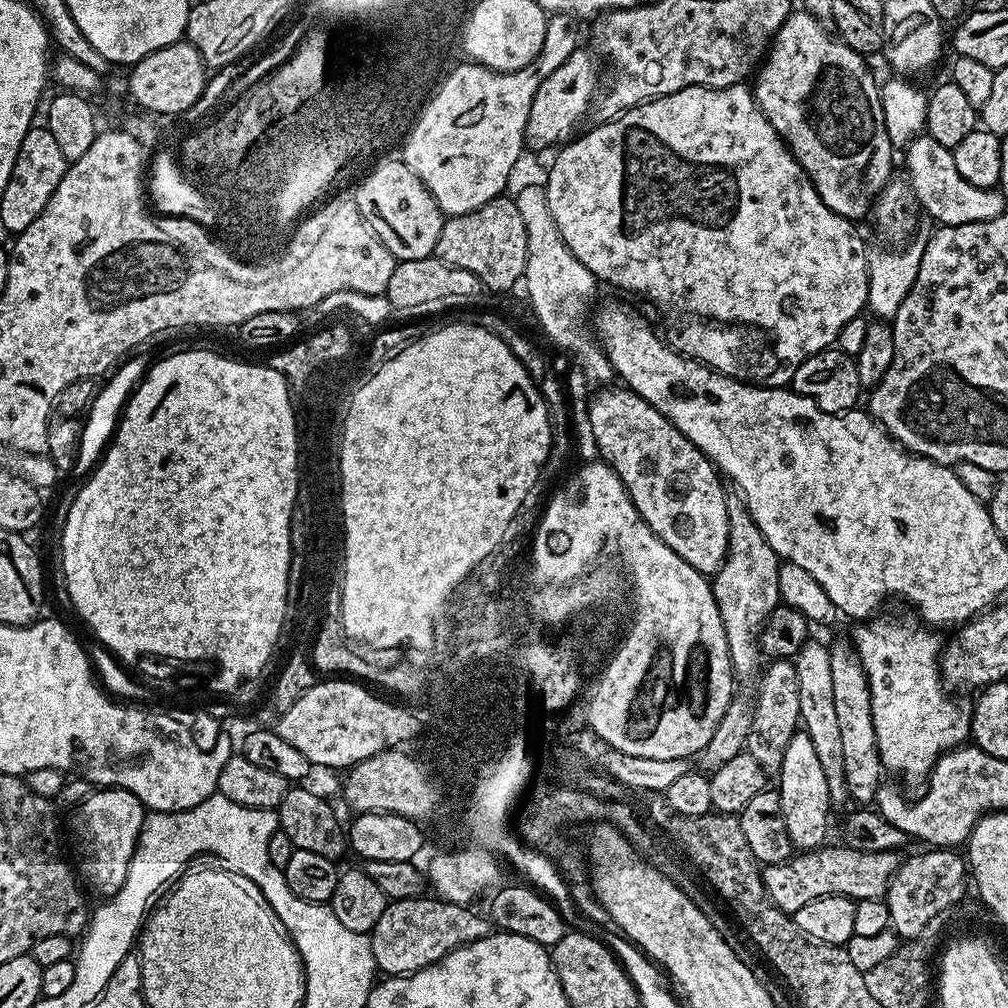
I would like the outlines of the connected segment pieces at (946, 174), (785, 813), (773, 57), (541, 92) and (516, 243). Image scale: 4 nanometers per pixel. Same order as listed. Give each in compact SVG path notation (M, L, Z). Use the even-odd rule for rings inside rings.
M921 134L907 144L905 152L908 152L904 156L905 162L908 163L906 178L912 186L912 194L917 205L923 211L925 208L937 220L937 225L986 222L1005 212L1005 193L996 188L970 186L970 182L966 182L962 174L958 174L958 166L954 166L951 148L934 142L934 138L926 134Z
M798 730L790 738L790 746L786 746L786 758L782 758L778 779L780 814L791 843L800 850L821 847L825 843L824 835L828 832L828 808L833 807L833 802L826 786L826 774L822 771L818 753L814 750L814 742L810 742L807 732Z
M803 10L793 11L786 17L759 65L760 81L754 84L754 95L764 117L792 151L792 157L802 166L814 190L818 190L818 198L822 198L834 214L860 222L867 212L869 215L873 211L876 197L893 179L894 146L884 121L881 85L872 77L869 61L824 28L827 27L821 21Z
M577 50L574 54L570 54L570 58L566 58L566 62L562 62L562 66L558 66L554 74L545 78L542 86L538 86L538 94L534 94L534 102L530 106L530 118L526 122L524 135L524 143L529 149L537 150L563 145L573 135L572 127L579 122L584 107L586 107L585 112L589 107L597 91L598 60L591 51L588 51L589 53L584 51Z
M501 194L470 214L447 217L434 255L458 270L470 270L487 291L489 288L492 292L504 292L519 285L526 266L526 226L518 215L515 199Z

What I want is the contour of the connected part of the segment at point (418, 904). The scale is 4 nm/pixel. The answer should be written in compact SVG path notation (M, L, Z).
M428 894L389 902L370 933L377 969L389 977L421 972L463 944L481 940L489 935L490 920L487 915L479 916L474 909L467 904L455 904Z

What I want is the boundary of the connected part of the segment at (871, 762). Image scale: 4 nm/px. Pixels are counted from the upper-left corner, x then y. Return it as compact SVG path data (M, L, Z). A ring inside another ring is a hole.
M847 639L840 640L829 647L830 666L834 674L834 714L838 718L838 727L842 733L842 751L846 757L846 786L848 795L860 806L868 806L875 801L882 787L880 775L886 769L874 734L874 714L870 710L870 686L868 675L864 673L862 662L856 649Z

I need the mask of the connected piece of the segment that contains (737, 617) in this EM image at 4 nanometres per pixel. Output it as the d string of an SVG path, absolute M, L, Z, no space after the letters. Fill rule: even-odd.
M743 503L728 505L728 555L711 581L712 593L726 630L726 642L732 659L732 670L737 677L752 676L761 671L760 633L769 616L777 611L781 603L779 592L779 570L782 561L770 542L758 530L752 515Z

